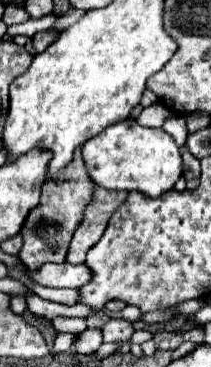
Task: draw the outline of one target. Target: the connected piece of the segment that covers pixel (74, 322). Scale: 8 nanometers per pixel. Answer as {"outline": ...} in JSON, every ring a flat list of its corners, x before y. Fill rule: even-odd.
{"outline":[[58,316,52,320,53,326,58,332,69,332,79,335,87,329,87,319,80,317]]}

